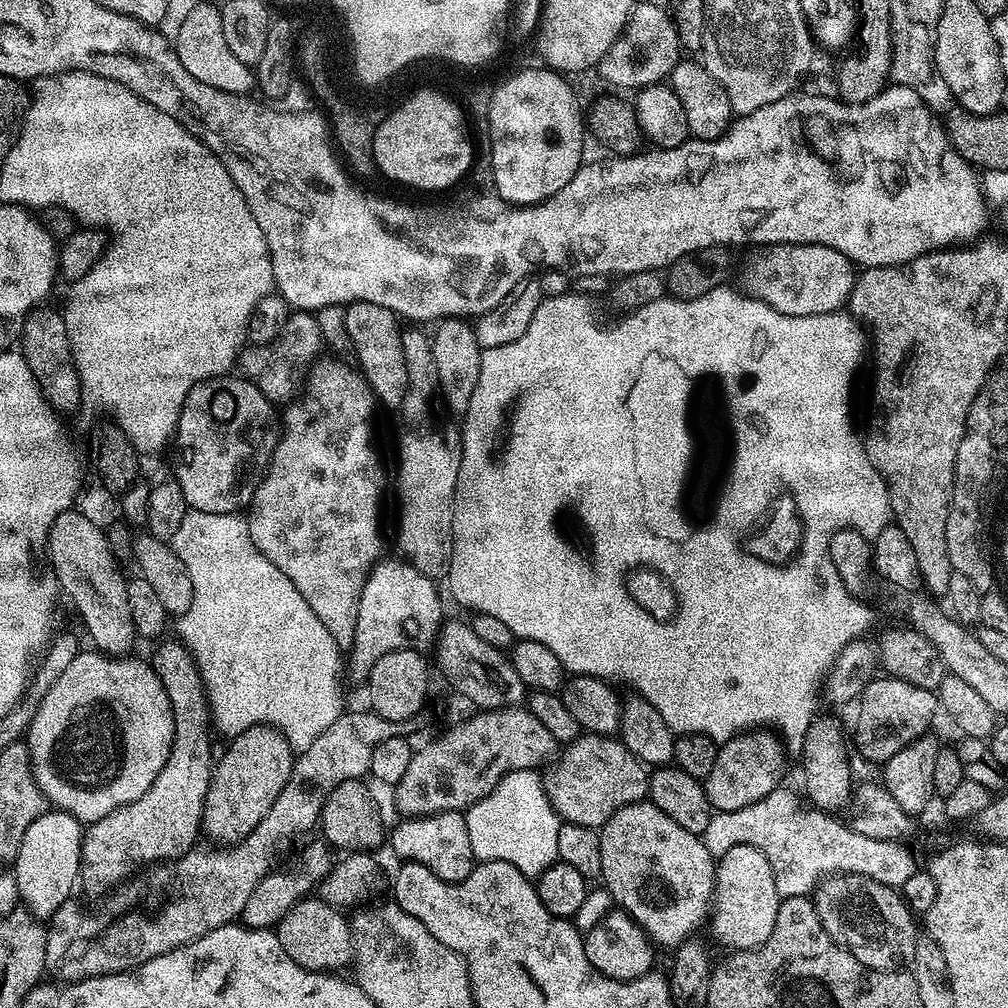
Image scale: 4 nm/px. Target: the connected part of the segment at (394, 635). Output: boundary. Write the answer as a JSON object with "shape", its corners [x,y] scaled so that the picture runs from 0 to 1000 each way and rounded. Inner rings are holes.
{"shape":[[[400,554],[393,556],[378,555],[369,561],[365,568],[365,575],[355,597],[355,621],[351,625],[351,637],[347,654],[349,663],[357,670],[357,673],[364,672],[366,665],[379,653],[379,649],[387,649],[396,643],[410,643],[412,647],[424,648],[424,643],[434,638],[437,624],[441,618],[440,599],[437,596],[437,587],[433,584],[434,576],[430,572],[419,569],[410,560],[406,560]]]}

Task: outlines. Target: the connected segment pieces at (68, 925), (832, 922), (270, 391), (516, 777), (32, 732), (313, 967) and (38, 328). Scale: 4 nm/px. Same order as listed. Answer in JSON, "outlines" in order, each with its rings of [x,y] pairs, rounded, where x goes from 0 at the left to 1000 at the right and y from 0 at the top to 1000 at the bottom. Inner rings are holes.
{"outlines":[[[[341,704],[334,712],[333,716],[328,717],[322,725],[312,733],[312,736],[302,745],[291,753],[290,767],[284,776],[284,780],[280,784],[280,788],[276,788],[276,792],[272,796],[272,800],[268,800],[268,808],[264,808],[264,812],[260,812],[260,815],[256,815],[256,819],[246,829],[238,830],[236,835],[227,836],[225,839],[214,839],[218,841],[201,841],[195,839],[188,842],[184,849],[179,849],[176,853],[164,853],[162,855],[152,856],[150,859],[144,860],[142,863],[136,864],[130,871],[124,872],[122,875],[116,876],[115,881],[108,887],[107,893],[111,897],[91,897],[86,901],[83,897],[78,897],[75,891],[69,892],[62,899],[58,899],[56,906],[47,914],[46,924],[48,930],[46,931],[46,954],[44,955],[45,961],[49,965],[57,964],[59,971],[63,974],[70,974],[73,972],[84,972],[90,968],[108,968],[114,964],[128,964],[130,960],[141,958],[145,954],[149,954],[149,950],[157,950],[161,946],[165,946],[169,942],[173,942],[177,938],[185,938],[188,935],[192,935],[196,931],[200,931],[200,927],[208,927],[208,923],[216,923],[221,917],[228,917],[238,913],[240,903],[244,903],[244,894],[248,892],[249,885],[252,884],[252,879],[256,879],[256,875],[260,875],[260,871],[271,864],[274,853],[274,848],[278,845],[278,840],[281,839],[285,833],[290,833],[293,829],[298,829],[301,825],[306,825],[309,821],[314,820],[317,805],[323,796],[323,792],[327,788],[327,784],[331,784],[331,780],[335,780],[344,774],[356,774],[364,771],[367,767],[367,747],[371,744],[371,740],[375,740],[375,736],[383,736],[383,732],[399,731],[407,732],[412,726],[412,713],[407,712],[403,714],[387,714],[374,710],[368,704],[362,706],[347,706]]],[[[828,868],[814,876],[808,886],[810,906],[823,931],[827,931],[844,948],[851,950],[861,960],[870,962],[893,962],[906,950],[911,926],[907,906],[897,897],[897,890],[888,881],[880,881],[859,869]]],[[[291,309],[287,313],[280,331],[272,340],[259,345],[246,343],[239,349],[236,358],[237,368],[249,381],[256,383],[256,387],[260,387],[260,391],[265,397],[271,399],[293,398],[297,394],[294,392],[297,391],[298,384],[301,381],[303,384],[312,362],[318,356],[318,354],[316,355],[317,348],[321,345],[321,329],[317,326],[317,321],[313,317],[313,315],[309,310]]],[[[528,764],[502,767],[486,789],[479,790],[462,806],[466,839],[473,854],[506,855],[506,859],[525,871],[535,871],[547,857],[553,856],[557,816],[540,787],[539,773]]],[[[90,646],[77,647],[46,692],[42,692],[42,700],[38,700],[38,708],[34,708],[34,716],[26,727],[26,737],[32,749],[32,766],[45,795],[53,803],[68,806],[83,819],[141,792],[141,788],[153,780],[153,772],[161,768],[173,732],[169,692],[165,685],[161,685],[161,677],[157,677],[157,669],[153,669],[150,658]]],[[[316,891],[297,893],[280,911],[272,922],[275,931],[280,935],[280,942],[309,964],[333,966],[350,955],[349,950],[349,918],[346,910],[338,902],[324,897]]],[[[37,304],[29,310],[18,334],[18,345],[38,379],[40,390],[46,395],[53,409],[57,411],[75,409],[79,405],[79,393],[81,394],[79,368],[75,366],[71,354],[71,340],[65,331],[63,313],[57,307],[55,310],[48,305]]]]}

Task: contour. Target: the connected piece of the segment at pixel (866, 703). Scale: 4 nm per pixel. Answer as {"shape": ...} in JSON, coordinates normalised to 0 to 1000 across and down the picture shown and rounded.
{"shape":[[[873,669],[855,685],[851,701],[853,707],[849,710],[849,742],[859,753],[876,756],[887,752],[887,748],[891,748],[895,740],[901,740],[903,736],[907,736],[924,723],[921,721],[924,720],[929,706],[931,710],[931,690],[926,684],[907,681],[903,677],[892,675],[890,671]]]}

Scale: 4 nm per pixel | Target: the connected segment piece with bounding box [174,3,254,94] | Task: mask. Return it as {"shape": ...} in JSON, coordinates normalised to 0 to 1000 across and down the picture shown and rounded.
{"shape":[[[213,3],[211,5],[194,4],[184,14],[183,21],[180,22],[179,29],[175,32],[175,40],[173,36],[173,47],[181,65],[185,65],[185,69],[188,69],[188,73],[192,73],[192,77],[196,77],[196,81],[200,81],[204,85],[212,85],[212,89],[221,91],[246,93],[248,89],[251,90],[251,68],[247,64],[236,62],[235,56],[228,50],[228,46],[224,43],[224,34],[220,34],[220,14]]]}

